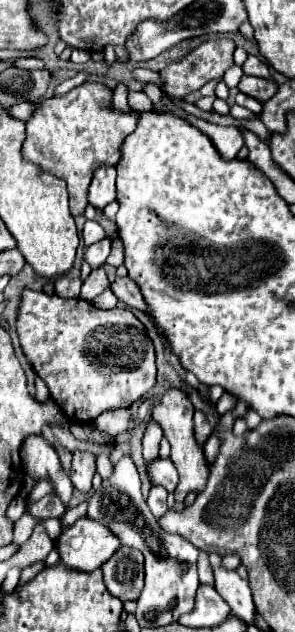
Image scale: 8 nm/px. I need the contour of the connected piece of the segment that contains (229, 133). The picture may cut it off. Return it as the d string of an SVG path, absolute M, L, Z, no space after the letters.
M164 96L164 102L168 102L168 106L174 112L178 112L178 116L186 116L192 126L196 126L198 130L202 130L210 138L210 142L214 144L214 148L218 150L218 154L220 154L222 160L236 158L236 152L244 146L244 138L242 138L242 132L238 128L232 128L232 126L226 128L226 126L216 126L216 124L210 124L210 122L198 120L198 118L186 114L184 110L180 110L178 106L174 106L166 96Z

